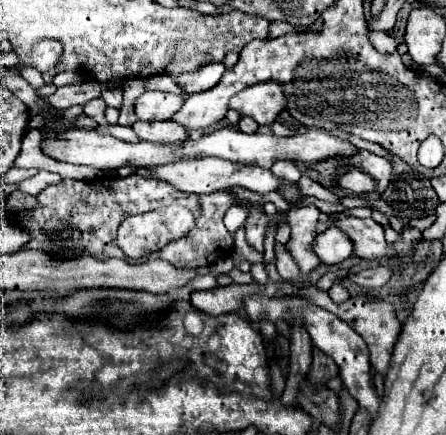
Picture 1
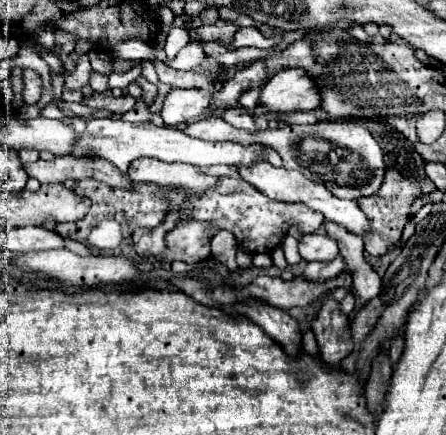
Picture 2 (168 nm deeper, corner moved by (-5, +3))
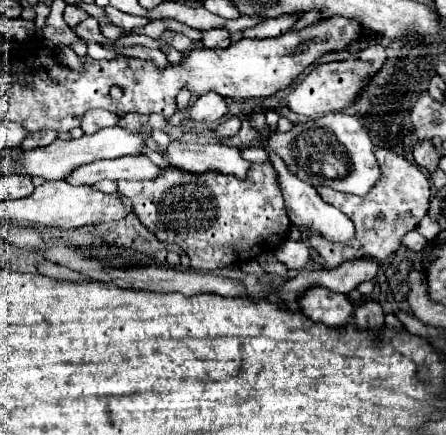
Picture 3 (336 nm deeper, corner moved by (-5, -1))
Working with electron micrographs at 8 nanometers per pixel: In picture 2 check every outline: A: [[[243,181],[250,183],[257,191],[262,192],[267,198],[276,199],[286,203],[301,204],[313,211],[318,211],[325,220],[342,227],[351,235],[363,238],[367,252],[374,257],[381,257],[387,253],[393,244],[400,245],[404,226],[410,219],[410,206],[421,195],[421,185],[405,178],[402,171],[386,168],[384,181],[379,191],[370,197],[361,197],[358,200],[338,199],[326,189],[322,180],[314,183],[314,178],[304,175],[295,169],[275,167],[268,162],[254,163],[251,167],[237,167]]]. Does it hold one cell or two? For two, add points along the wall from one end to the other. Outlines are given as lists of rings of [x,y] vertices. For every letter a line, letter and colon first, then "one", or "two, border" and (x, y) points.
A: two, border (357, 200), (356, 202), (372, 224), (371, 232), (364, 239)

